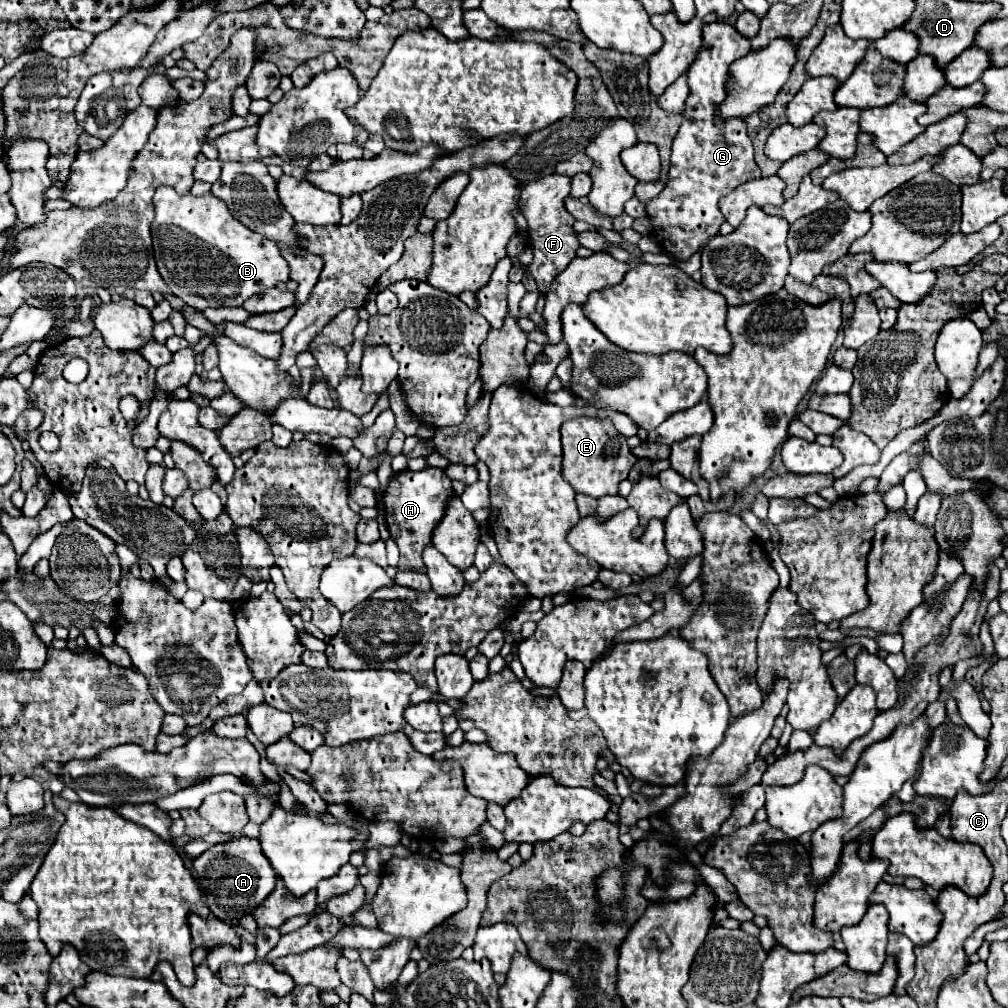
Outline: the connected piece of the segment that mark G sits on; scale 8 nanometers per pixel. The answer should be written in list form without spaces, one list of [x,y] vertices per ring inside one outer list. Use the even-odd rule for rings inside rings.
[[[713,22],[703,28],[703,46],[691,64],[687,78],[691,94],[685,102],[683,124],[673,138],[671,168],[665,190],[647,202],[647,214],[661,250],[675,260],[687,260],[699,252],[705,242],[719,234],[725,222],[719,200],[731,194],[739,184],[761,178],[761,170],[753,158],[753,144],[747,136],[743,118],[721,118],[719,104],[727,98],[729,66],[751,52],[751,42],[727,22]]]

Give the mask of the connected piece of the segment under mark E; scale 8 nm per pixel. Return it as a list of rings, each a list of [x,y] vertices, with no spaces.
[[[575,418],[561,426],[563,438],[563,464],[561,474],[579,494],[591,498],[601,498],[607,494],[619,494],[619,482],[627,480],[629,470],[635,466],[637,458],[627,446],[627,438],[621,436],[613,424],[595,418]]]

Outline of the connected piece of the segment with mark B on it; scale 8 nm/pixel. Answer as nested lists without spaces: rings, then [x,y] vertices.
[[[159,186],[153,196],[155,206],[155,222],[151,226],[153,234],[153,250],[155,262],[159,268],[161,278],[171,288],[175,296],[179,296],[187,306],[205,310],[205,308],[219,308],[219,306],[241,306],[247,298],[255,294],[263,294],[269,288],[277,286],[279,282],[289,280],[289,266],[281,256],[275,242],[255,234],[241,222],[237,222],[225,202],[215,198],[211,192],[205,196],[179,196],[171,186]]]

